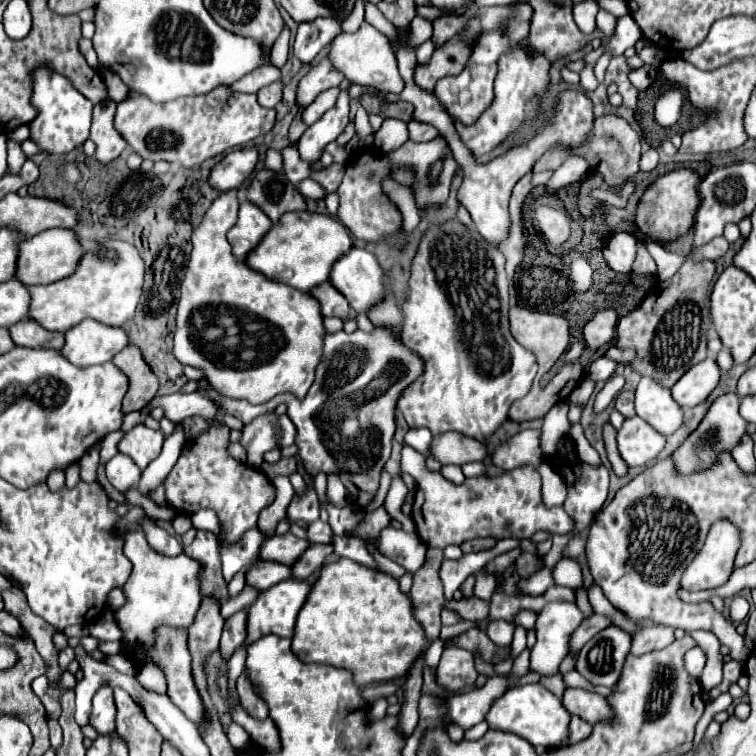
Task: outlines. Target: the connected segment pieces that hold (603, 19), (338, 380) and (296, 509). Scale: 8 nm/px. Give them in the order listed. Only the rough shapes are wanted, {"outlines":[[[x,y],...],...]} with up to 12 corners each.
{"outlines":[[[599,10],[596,25],[606,36],[614,32],[616,16]],[[388,330],[326,334],[304,400],[226,400],[250,424],[284,402],[306,474],[376,498],[398,396],[422,360]],[[312,486],[294,494],[286,518],[314,522],[320,516],[318,496]]]}

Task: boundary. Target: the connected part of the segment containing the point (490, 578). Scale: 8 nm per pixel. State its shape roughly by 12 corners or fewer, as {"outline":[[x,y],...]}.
{"outline":[[484,568],[474,574],[474,596],[488,602],[498,574]]}

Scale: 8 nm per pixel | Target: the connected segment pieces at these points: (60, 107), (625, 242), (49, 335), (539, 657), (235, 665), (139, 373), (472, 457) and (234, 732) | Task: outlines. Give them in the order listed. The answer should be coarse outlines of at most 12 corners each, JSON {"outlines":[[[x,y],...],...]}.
{"outlines":[[[52,66],[32,74],[30,140],[66,154],[90,134],[92,102]],[[618,232],[604,248],[614,272],[630,272],[636,238]],[[32,318],[8,328],[18,346],[64,346],[62,332],[50,332]],[[548,602],[536,620],[530,668],[558,672],[576,628],[576,602]],[[246,642],[228,660],[230,682],[236,682],[244,670]],[[138,346],[114,356],[130,380],[122,408],[142,410],[160,382]],[[446,432],[432,442],[442,464],[482,462],[484,442]],[[230,724],[230,744],[244,752],[250,746],[250,736],[238,726]]]}

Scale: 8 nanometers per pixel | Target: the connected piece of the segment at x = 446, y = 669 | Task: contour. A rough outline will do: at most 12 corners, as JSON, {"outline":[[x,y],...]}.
{"outline":[[446,647],[436,670],[450,692],[478,678],[474,654]]}

